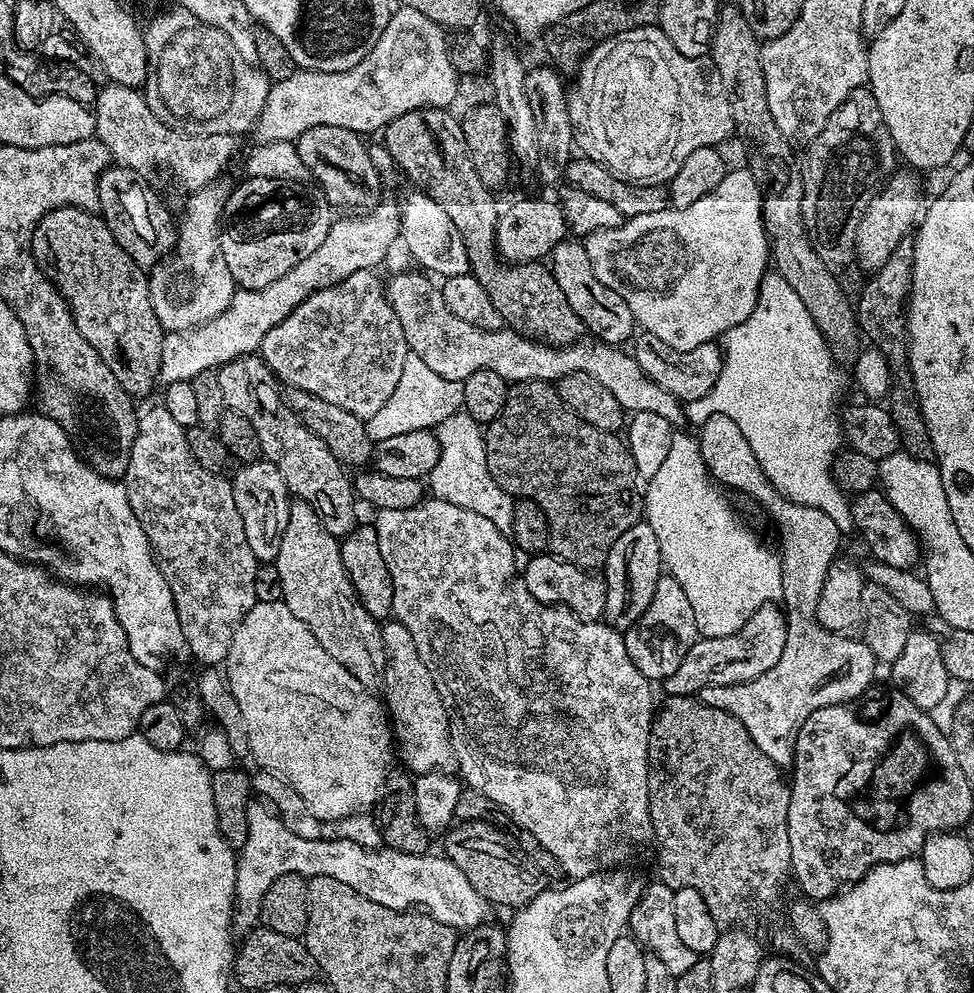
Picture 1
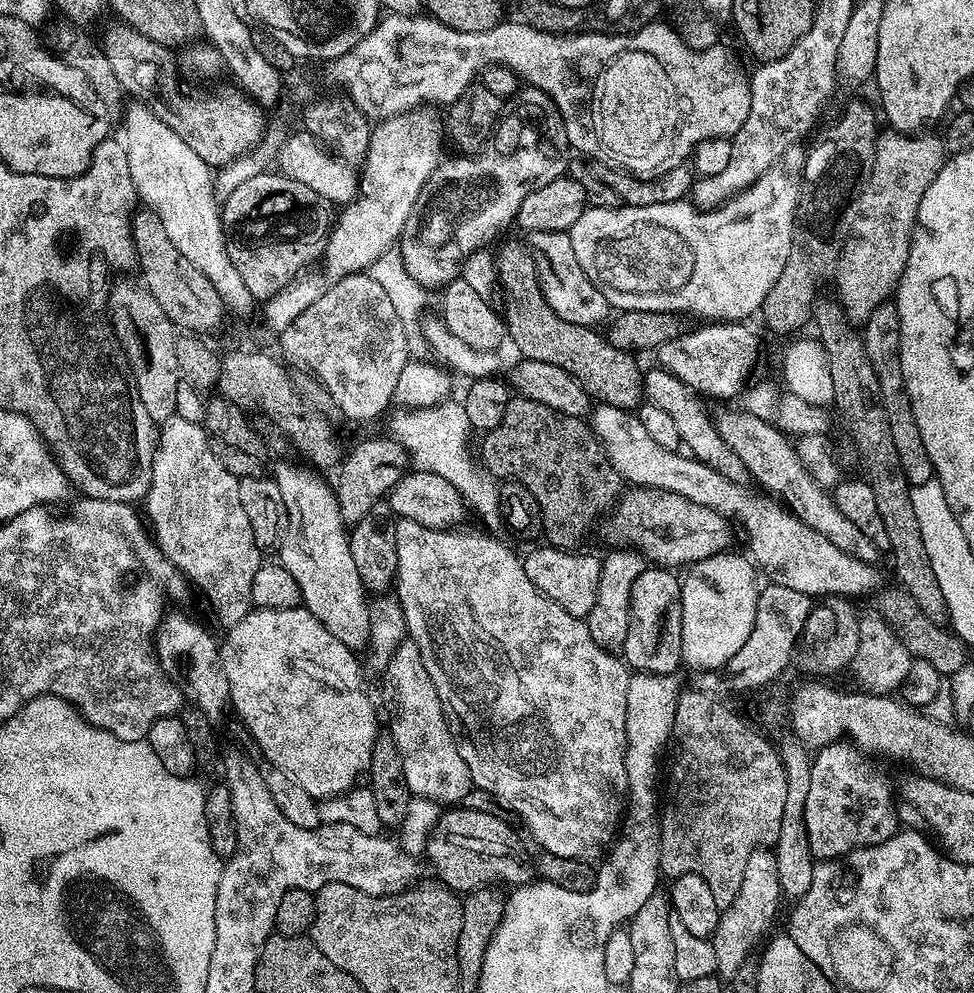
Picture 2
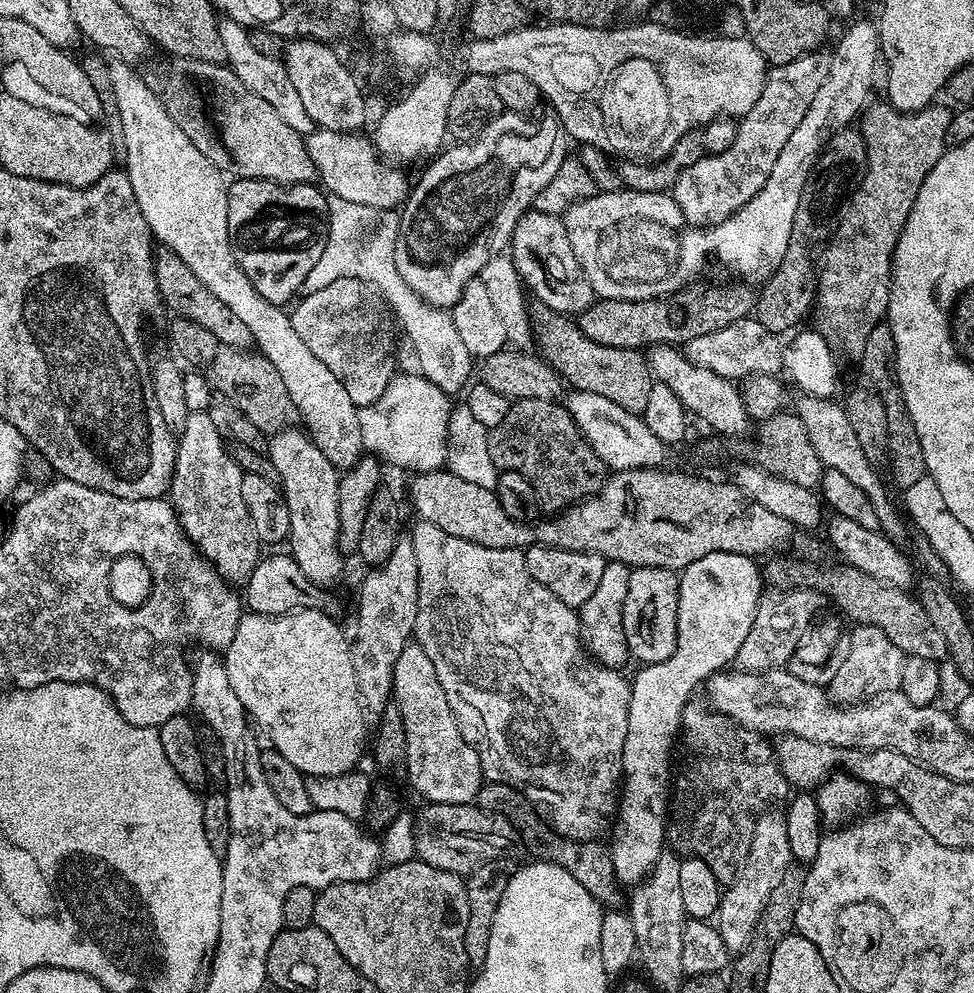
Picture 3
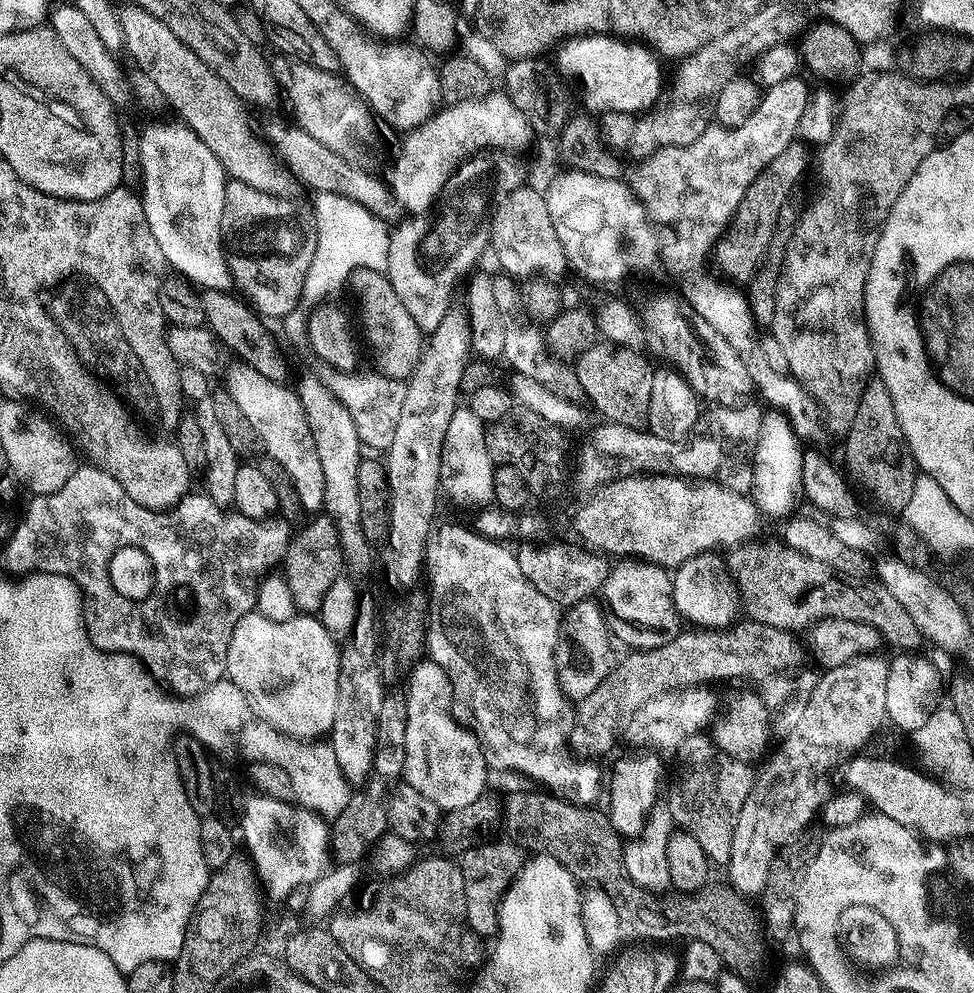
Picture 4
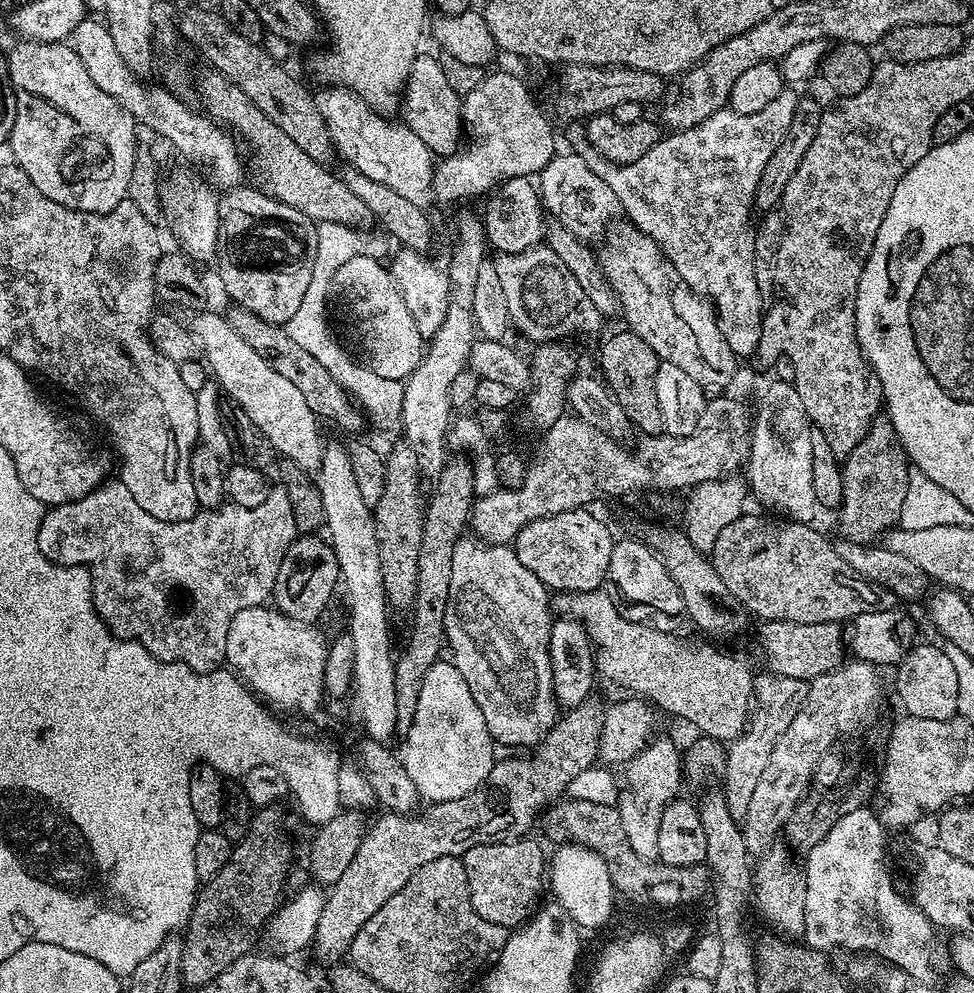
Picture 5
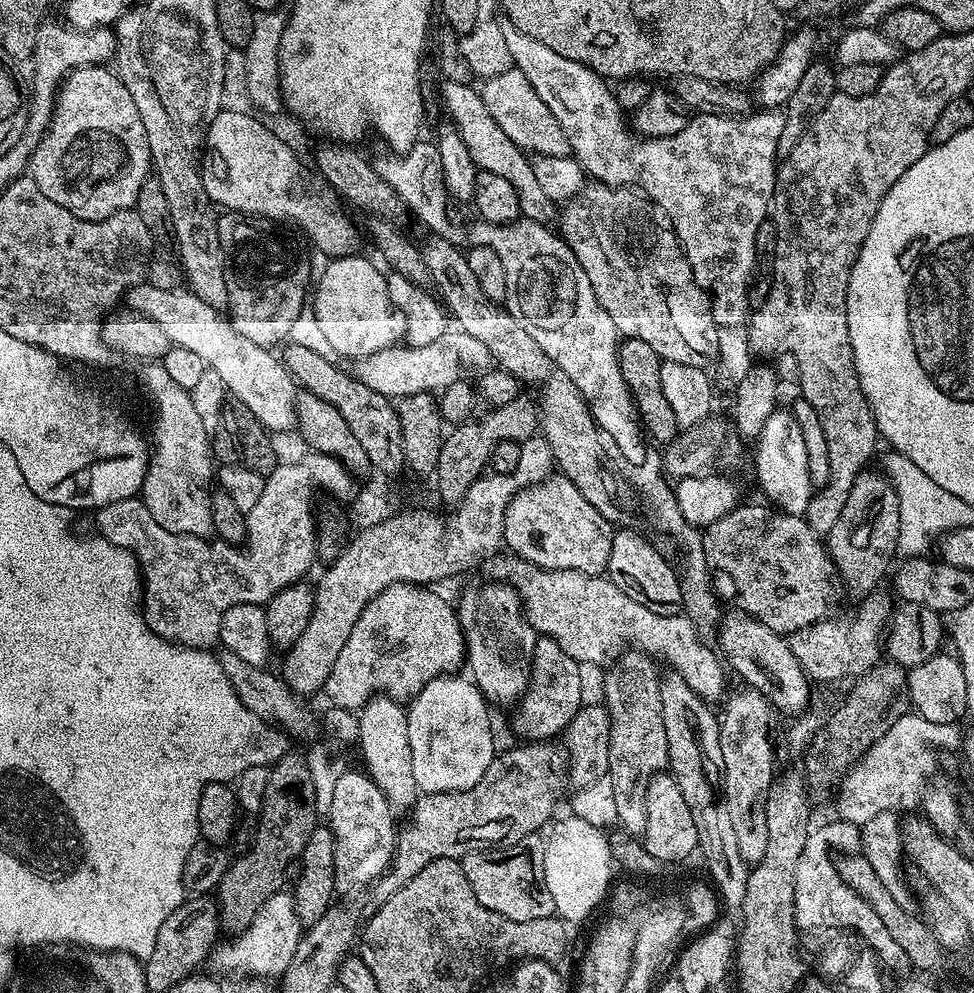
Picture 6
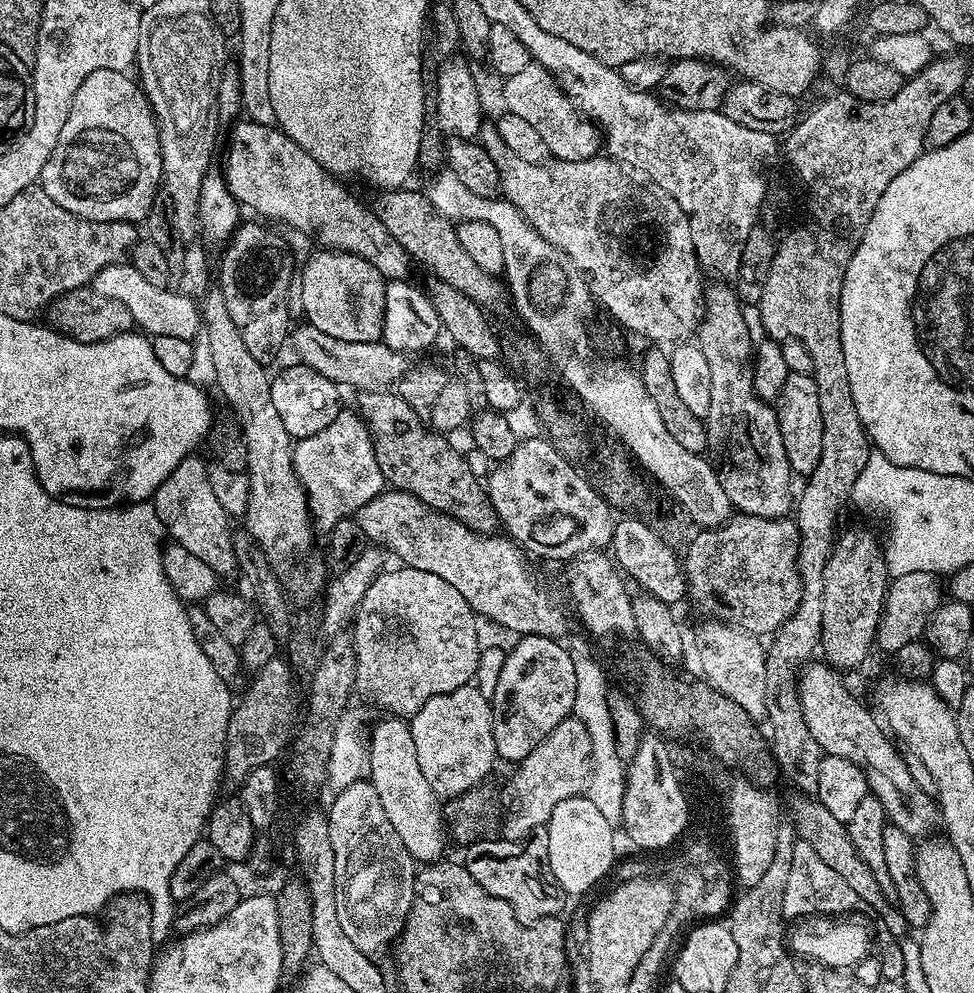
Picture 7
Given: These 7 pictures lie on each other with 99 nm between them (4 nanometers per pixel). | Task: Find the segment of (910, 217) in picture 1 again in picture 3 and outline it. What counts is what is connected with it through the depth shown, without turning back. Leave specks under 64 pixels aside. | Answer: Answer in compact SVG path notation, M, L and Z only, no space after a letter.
M887 102L874 104L863 113L858 124L858 131L868 141L868 169L864 179L851 193L843 209L844 217L841 220L839 217L830 239L823 245L824 253L818 256L818 271L814 276L815 331L820 332L840 356L842 354L852 358L858 358L862 350L866 350L866 338L870 338L870 330L874 330L874 326L885 319L892 289L892 255L906 226L906 218L910 218L914 198L918 198L918 190L922 190L926 174L934 170L938 158L942 158L946 150L946 126L950 126L953 113L951 107L943 108L940 102L933 102L917 112L899 112Z

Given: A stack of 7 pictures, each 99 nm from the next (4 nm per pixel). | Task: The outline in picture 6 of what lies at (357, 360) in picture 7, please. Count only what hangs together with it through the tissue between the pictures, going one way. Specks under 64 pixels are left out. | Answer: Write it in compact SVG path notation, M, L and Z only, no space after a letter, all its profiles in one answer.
M449 330L438 338L438 342L430 342L430 346L403 346L404 348L384 348L365 360L360 360L354 367L354 375L362 381L370 390L389 398L407 398L423 392L439 393L446 386L450 386L459 380L475 381L482 374L486 374L493 367L494 361L484 343L478 342L470 334L459 330Z

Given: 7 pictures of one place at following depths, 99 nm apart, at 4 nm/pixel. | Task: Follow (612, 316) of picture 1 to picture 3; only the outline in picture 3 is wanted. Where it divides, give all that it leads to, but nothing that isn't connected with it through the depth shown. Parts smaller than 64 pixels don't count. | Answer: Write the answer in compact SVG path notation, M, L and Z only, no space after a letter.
M535 210L525 212L518 226L512 229L510 259L518 270L523 287L529 293L532 291L535 299L550 306L553 312L576 318L594 303L588 275L574 254L574 246L570 246L568 231L561 217Z

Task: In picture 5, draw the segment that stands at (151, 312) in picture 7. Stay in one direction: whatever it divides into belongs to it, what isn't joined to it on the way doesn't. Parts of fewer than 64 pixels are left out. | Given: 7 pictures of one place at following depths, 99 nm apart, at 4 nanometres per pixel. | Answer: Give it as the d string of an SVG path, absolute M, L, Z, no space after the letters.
M201 311L195 317L194 335L215 383L236 399L233 401L238 407L250 414L250 422L254 422L254 426L258 426L258 430L270 438L283 459L285 456L301 473L319 472L322 439L316 429L318 417L312 413L310 406L306 406L306 398L302 398L300 391L287 378L282 378L272 364L267 364L263 356L257 354L248 343L242 342L240 335L221 313L219 316L216 312L208 311Z

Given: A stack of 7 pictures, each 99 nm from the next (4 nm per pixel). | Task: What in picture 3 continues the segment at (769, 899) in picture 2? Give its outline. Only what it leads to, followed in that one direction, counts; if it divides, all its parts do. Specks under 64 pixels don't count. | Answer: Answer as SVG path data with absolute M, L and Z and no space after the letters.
M768 810L757 816L746 858L736 873L736 879L723 889L714 917L714 926L722 934L722 942L728 947L729 953L739 953L746 942L750 942L750 934L754 934L754 926L758 926L758 918L774 891L774 886L782 882L784 873L793 860L790 844L787 842L785 813Z

